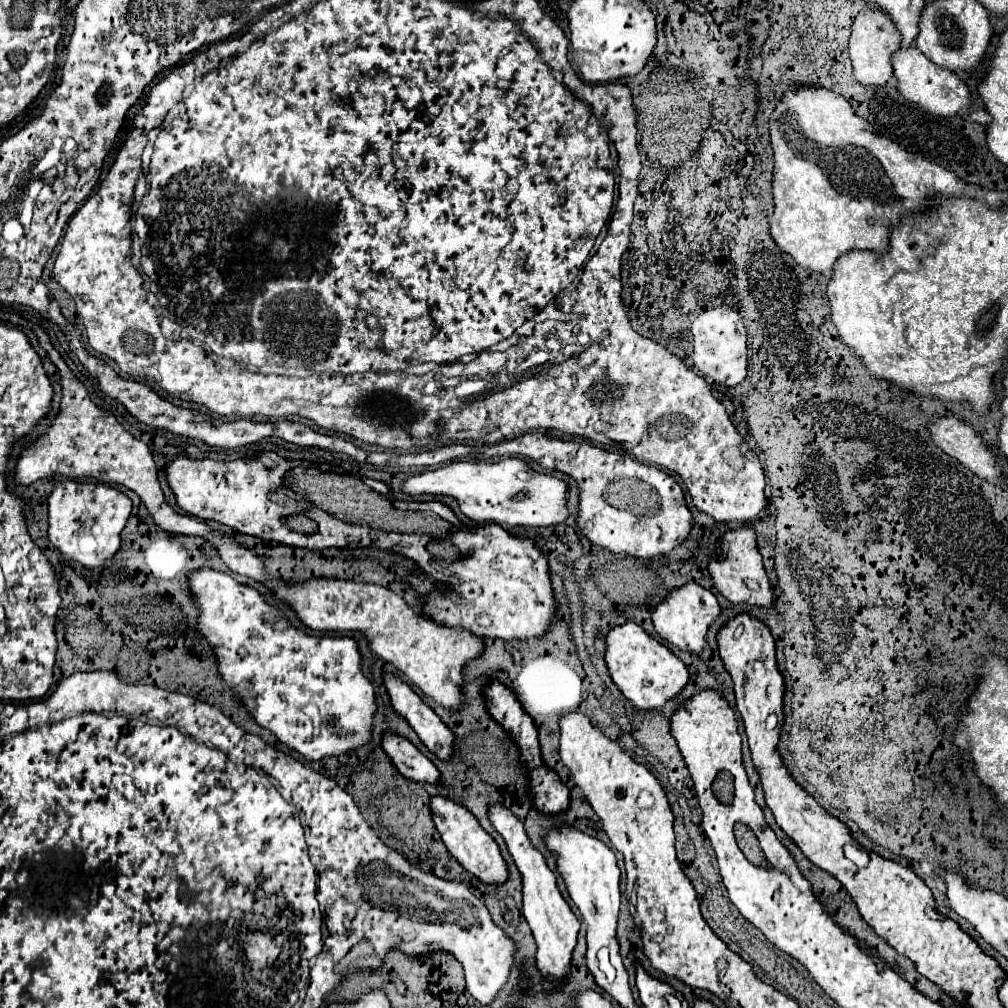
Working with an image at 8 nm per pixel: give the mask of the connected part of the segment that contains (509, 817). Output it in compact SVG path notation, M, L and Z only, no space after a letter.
M501 805L491 807L491 823L493 827L501 833L501 837L507 843L507 849L511 857L515 859L515 865L519 867L523 875L523 915L533 931L533 937L537 941L537 967L545 977L543 989L551 991L555 983L563 981L569 973L569 961L571 961L571 951L577 943L577 933L579 933L579 919L573 915L571 907L567 901L561 897L557 889L557 877L553 871L549 871L543 855L531 845L529 837L525 835L525 829L521 821Z

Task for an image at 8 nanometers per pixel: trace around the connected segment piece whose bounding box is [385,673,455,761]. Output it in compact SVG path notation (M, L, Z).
M387 673L385 685L391 695L393 709L409 721L409 725L415 729L415 733L419 735L423 745L431 753L435 753L439 759L449 761L453 757L453 749L455 749L455 733L399 677Z

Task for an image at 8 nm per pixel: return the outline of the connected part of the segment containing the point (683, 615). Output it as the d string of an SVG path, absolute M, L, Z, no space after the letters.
M689 583L679 589L673 589L669 599L657 605L657 609L653 611L653 625L665 641L677 645L683 651L701 653L707 645L707 629L713 625L719 613L721 613L721 607L717 603L717 597L711 591L703 589L701 585Z

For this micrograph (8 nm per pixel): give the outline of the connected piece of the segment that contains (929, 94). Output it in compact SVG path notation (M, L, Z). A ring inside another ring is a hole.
M915 45L909 49L899 49L893 55L893 69L895 69L895 77L899 81L899 91L903 93L903 97L919 105L921 109L925 109L929 115L955 117L959 111L963 111L963 107L969 109L973 103L969 87L955 73L945 71L937 67L935 63L931 63Z

